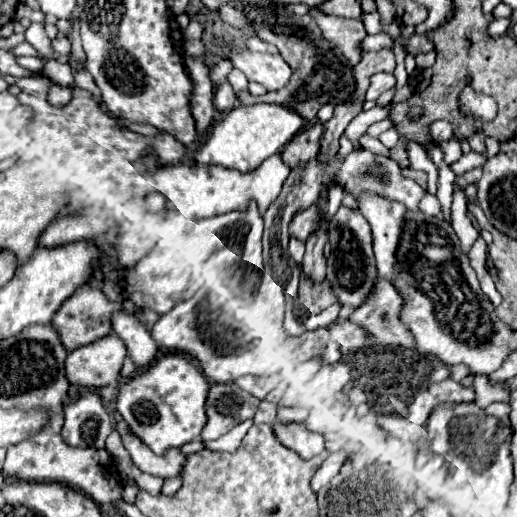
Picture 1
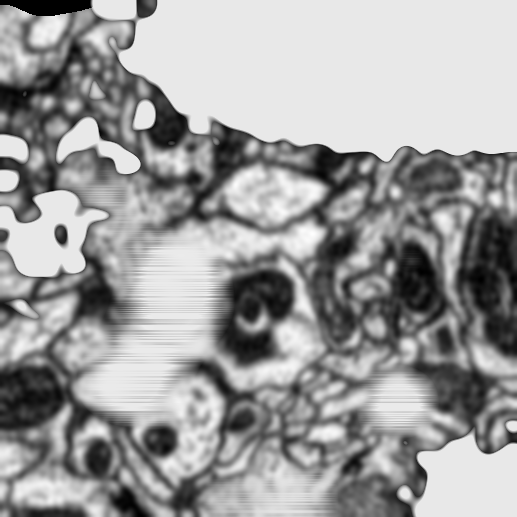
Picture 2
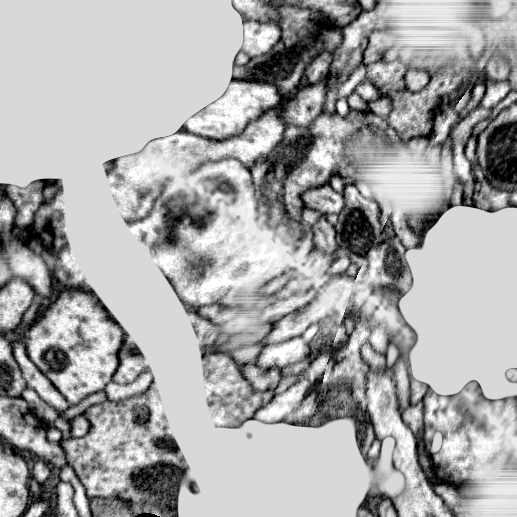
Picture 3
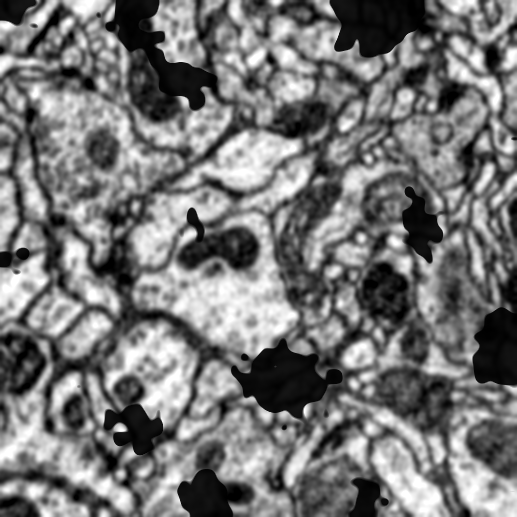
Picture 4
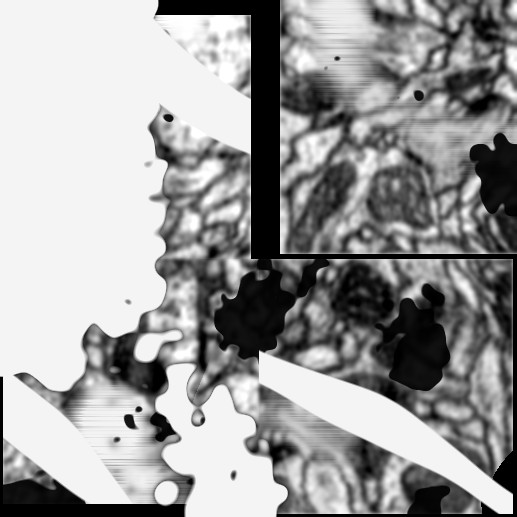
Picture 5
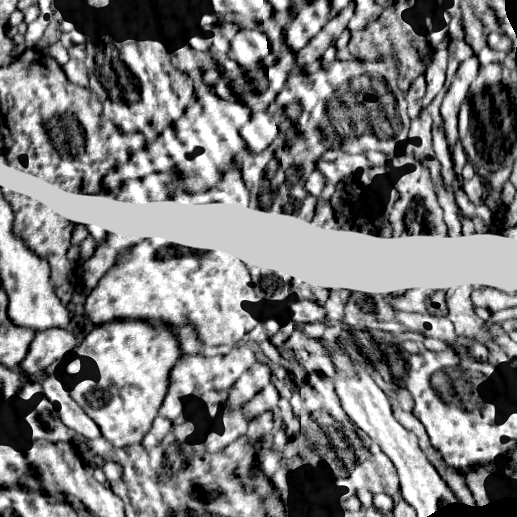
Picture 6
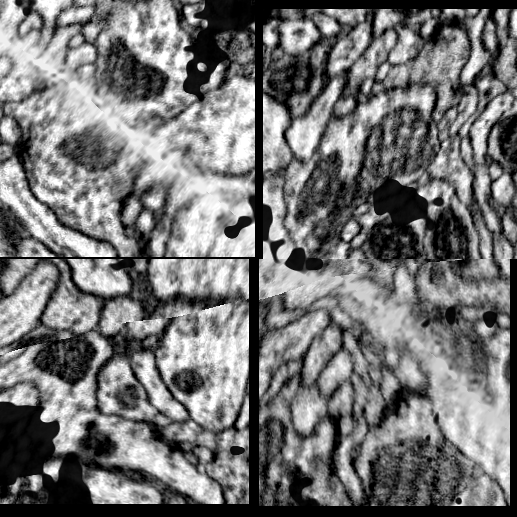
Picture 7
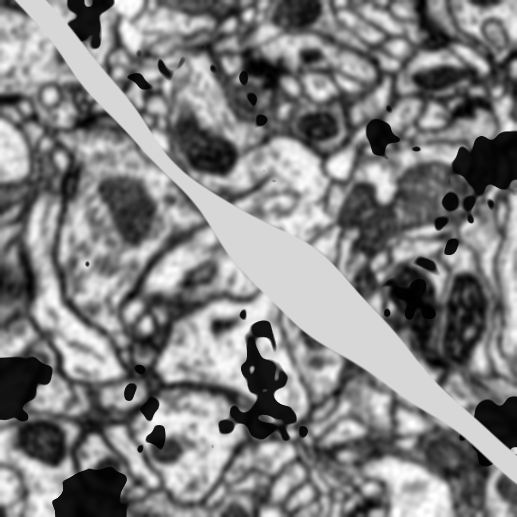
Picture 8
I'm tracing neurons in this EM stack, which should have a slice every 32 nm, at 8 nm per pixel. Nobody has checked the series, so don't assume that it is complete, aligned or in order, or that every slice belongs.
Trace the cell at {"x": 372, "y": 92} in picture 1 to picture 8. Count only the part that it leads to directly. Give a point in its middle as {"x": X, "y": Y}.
{"x": 438, "y": 117}

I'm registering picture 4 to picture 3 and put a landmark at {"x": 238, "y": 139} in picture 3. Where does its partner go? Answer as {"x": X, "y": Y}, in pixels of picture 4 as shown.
{"x": 264, "y": 191}

